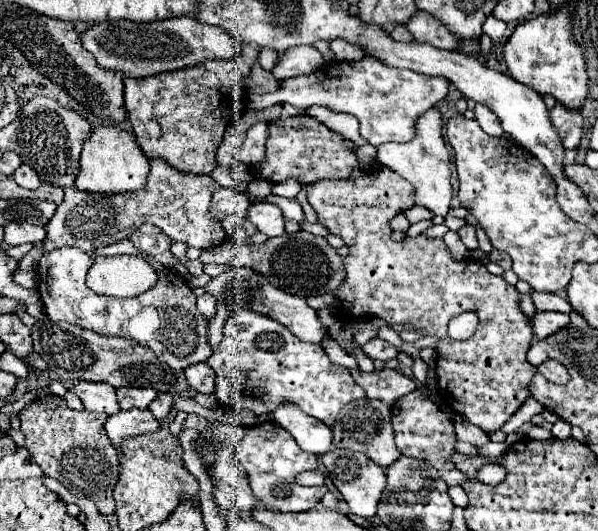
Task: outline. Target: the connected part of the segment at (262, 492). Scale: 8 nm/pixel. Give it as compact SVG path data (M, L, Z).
M264 421L258 425L246 427L242 435L242 443L236 451L236 457L248 475L248 483L254 491L254 497L264 505L270 505L270 507L298 505L298 511L306 511L310 509L310 505L316 505L322 499L322 495L328 491L326 485L300 487L296 483L296 475L308 469L316 469L318 459L316 455L302 451L292 439L292 435L288 435L288 431L284 431L284 427L280 427L276 421Z

